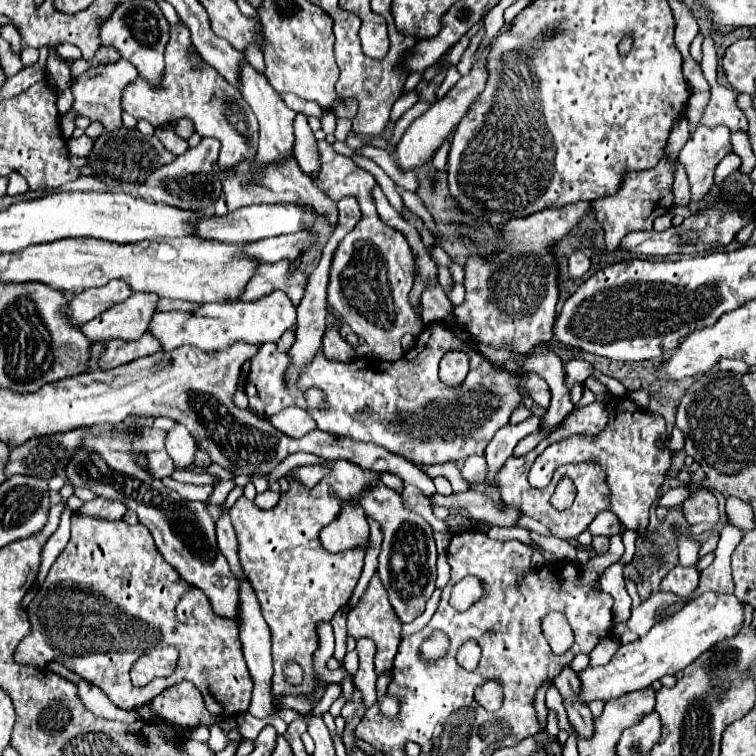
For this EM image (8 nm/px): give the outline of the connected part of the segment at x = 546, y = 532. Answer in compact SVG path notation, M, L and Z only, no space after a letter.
M521 513L519 520L517 521L517 527L523 527L526 529L533 530L543 536L552 536L549 528L541 524L541 522L526 516L525 514Z

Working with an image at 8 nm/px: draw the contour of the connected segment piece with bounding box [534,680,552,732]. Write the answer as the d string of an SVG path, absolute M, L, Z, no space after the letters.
M545 681L534 698L534 707L536 710L537 718L539 718L539 722L541 722L541 732L545 730L547 725L548 709L545 704L545 694L551 684L551 681Z

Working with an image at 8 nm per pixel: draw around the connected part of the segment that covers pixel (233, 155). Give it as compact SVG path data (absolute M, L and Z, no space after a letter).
M183 24L171 26L171 38L169 38L169 44L165 48L165 78L163 78L161 88L151 88L145 80L137 78L123 92L123 110L137 120L147 120L155 128L177 122L181 118L189 118L195 124L195 132L199 136L213 136L213 138L221 140L219 168L221 170L233 170L241 162L251 162L257 154L257 138L259 138L257 118L255 118L253 110L249 108L249 104L243 100L241 92L235 90L229 82L225 82L209 64L203 62L199 68L193 68L189 64L191 50L193 50L193 44L191 44L191 36L189 36L189 28L185 28Z

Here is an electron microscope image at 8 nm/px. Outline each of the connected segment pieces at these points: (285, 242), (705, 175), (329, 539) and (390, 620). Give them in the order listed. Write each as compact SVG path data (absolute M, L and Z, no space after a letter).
M297 232L297 234L281 234L269 240L253 242L245 246L249 258L257 258L259 264L273 264L279 260L295 260L305 252L305 244L315 238L313 232Z
M699 125L691 132L687 144L679 152L679 162L685 166L691 186L691 202L707 200L713 188L713 174L719 160L733 152L730 130L726 126L713 129Z
M345 502L341 514L325 526L319 534L321 544L329 552L345 552L361 546L361 550L371 548L369 524L365 520L365 510L353 502Z
M375 574L371 578L371 584L367 588L367 594L361 598L361 602L351 609L349 616L347 616L347 632L349 636L355 640L361 638L371 638L377 644L377 654L375 654L375 672L381 676L385 672L391 670L393 664L393 654L397 654L397 646L401 642L401 622L395 616L389 600L387 600L387 592L379 580L379 576Z

